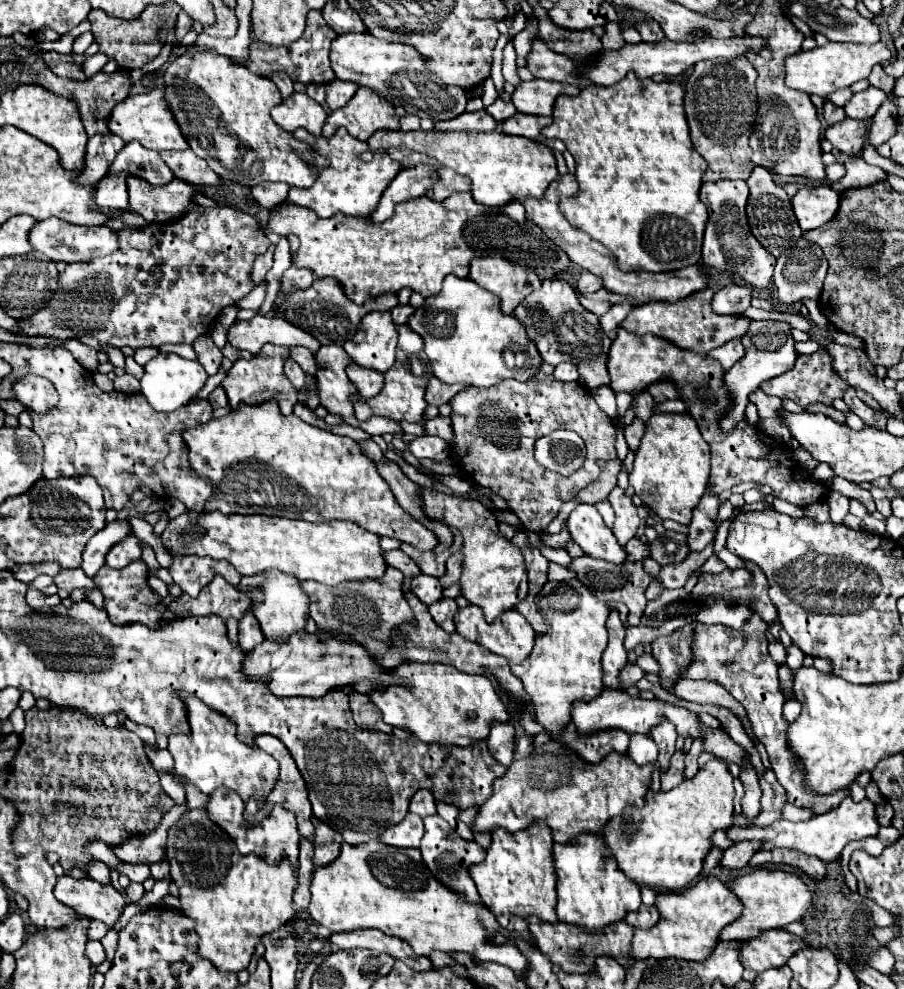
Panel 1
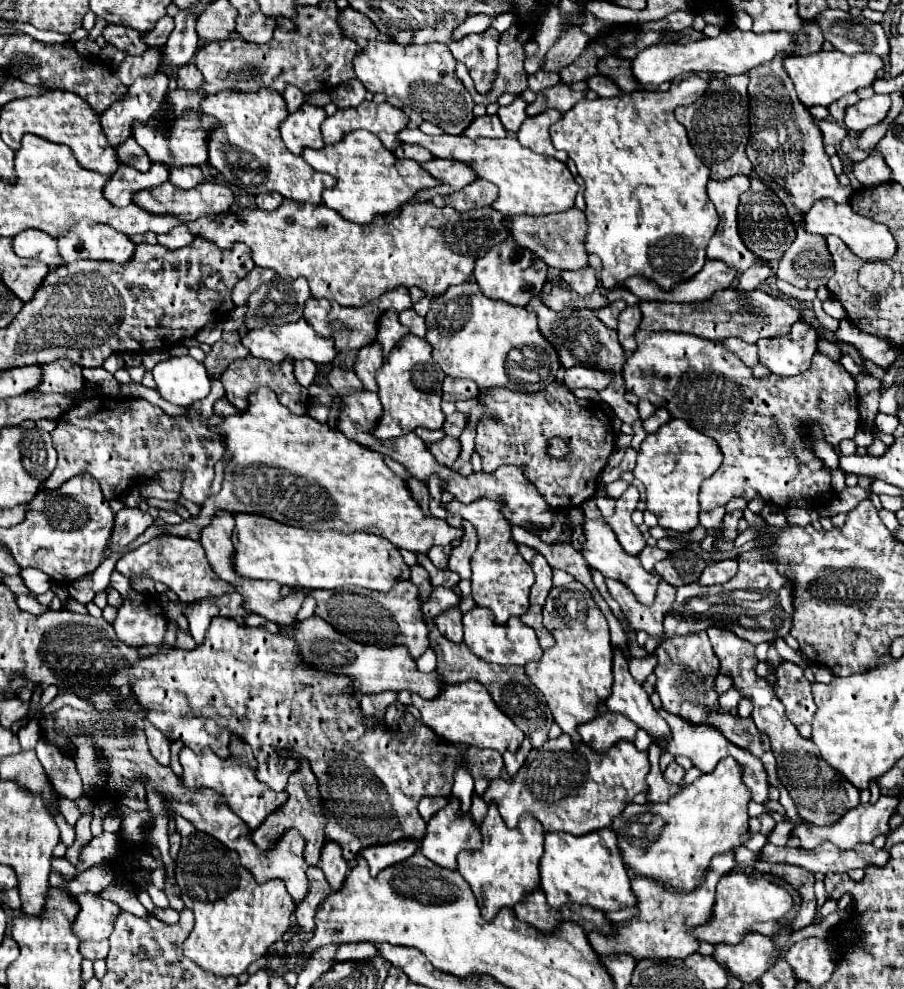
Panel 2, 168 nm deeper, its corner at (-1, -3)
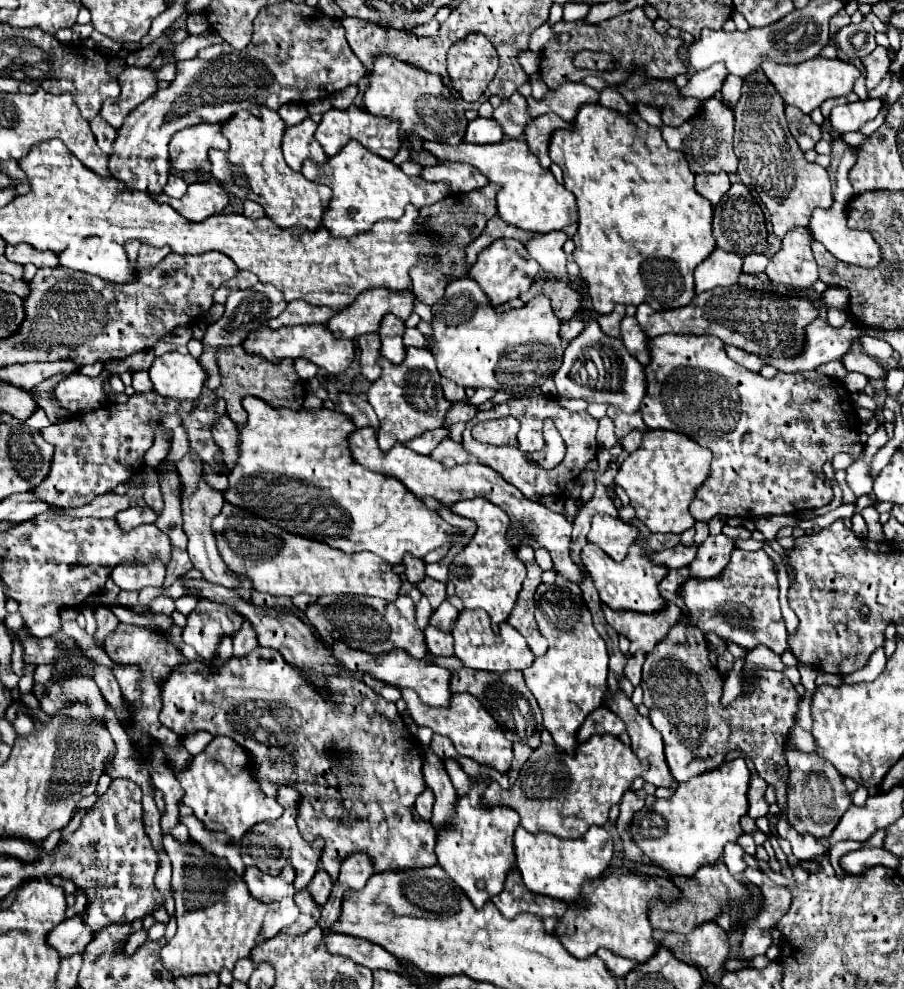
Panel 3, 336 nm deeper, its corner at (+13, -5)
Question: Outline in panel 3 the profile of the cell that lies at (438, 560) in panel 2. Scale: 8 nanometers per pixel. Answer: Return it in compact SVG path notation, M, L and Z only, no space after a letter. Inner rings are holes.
M408 553L404 556L402 563L406 565L406 577L408 577L408 581L412 581L414 585L426 577L426 573L424 573L424 569L426 569L424 559L414 557L414 555Z

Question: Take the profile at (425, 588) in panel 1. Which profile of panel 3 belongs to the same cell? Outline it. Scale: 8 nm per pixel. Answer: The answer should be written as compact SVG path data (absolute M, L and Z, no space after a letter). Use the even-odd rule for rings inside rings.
M444 601L436 611L432 611L428 623L432 627L438 627L440 631L450 631L450 625L452 625L456 615L458 615L458 609L454 609L448 601Z

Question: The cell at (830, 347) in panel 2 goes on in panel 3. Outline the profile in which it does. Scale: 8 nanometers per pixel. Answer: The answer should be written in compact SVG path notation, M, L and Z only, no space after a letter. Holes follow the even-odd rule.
M840 360L822 364L816 369L816 371L822 375L828 375L829 377L840 380L843 380L848 374L848 371Z

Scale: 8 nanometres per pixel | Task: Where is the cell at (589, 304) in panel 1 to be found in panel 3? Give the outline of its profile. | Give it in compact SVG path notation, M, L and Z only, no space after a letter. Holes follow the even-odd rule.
M616 305L612 313L598 317L598 325L600 325L600 329L602 329L606 335L610 335L610 337L620 337L620 327L618 327L618 325L620 325L620 319L622 319L622 317L624 317L624 305Z

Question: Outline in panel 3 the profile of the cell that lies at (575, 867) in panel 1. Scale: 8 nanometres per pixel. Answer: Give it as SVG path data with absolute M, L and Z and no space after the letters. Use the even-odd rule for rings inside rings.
M518 827L514 833L516 863L522 873L524 885L532 893L548 895L566 903L582 901L582 885L586 881L598 879L612 859L612 837L604 827L592 827L582 839L558 839L550 833L528 833Z

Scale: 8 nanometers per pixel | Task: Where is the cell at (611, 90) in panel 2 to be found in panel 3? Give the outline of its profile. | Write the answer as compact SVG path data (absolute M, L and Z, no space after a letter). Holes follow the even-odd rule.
M604 87L602 91L598 91L600 93L600 103L604 105L604 107L614 107L614 109L618 109L620 113L628 113L630 109L632 109L632 105L616 91L616 89L612 89L612 87Z

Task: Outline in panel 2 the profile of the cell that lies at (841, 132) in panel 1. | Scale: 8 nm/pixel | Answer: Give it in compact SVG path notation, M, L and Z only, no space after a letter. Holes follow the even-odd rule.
M816 119L814 123L822 131L824 145L836 145L836 143L840 143L846 137L846 129L842 125L834 123L834 121L820 121L820 119Z

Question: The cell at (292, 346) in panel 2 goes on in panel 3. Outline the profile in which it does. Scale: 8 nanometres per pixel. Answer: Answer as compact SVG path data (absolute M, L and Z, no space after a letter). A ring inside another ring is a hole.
M296 325L296 327L280 327L280 329L270 329L270 327L260 327L258 331L248 333L248 337L242 341L242 347L250 355L260 355L268 361L280 361L280 359L308 359L314 365L326 369L332 375L342 373L352 361L354 361L354 341L344 341L344 339L334 339L332 333L324 329L324 325Z

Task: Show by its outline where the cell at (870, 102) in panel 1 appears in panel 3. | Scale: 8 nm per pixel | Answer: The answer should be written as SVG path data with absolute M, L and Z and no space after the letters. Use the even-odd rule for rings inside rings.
M866 99L866 101L836 105L830 113L832 129L838 131L840 135L858 131L866 121L874 119L880 113L880 105L882 105L880 99Z

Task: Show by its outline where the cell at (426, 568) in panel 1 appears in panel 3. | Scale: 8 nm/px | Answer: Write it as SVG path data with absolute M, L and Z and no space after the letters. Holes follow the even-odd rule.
M426 577L424 581L420 581L418 589L422 591L424 597L428 597L432 609L436 609L436 605L440 605L440 601L446 599L446 585L440 583L440 581L434 581L430 577Z

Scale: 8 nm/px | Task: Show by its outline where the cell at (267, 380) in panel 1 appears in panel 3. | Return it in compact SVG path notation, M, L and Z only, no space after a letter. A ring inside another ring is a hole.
M238 345L238 347L222 347L218 351L218 367L220 367L220 375L222 375L222 385L216 389L216 395L226 401L226 413L238 425L242 425L246 421L246 411L242 407L242 399L246 395L260 397L268 405L286 407L292 411L298 411L306 397L306 385L304 385L304 381L300 381L296 377L294 369L292 369L292 361L272 363L268 359L244 353L244 349Z

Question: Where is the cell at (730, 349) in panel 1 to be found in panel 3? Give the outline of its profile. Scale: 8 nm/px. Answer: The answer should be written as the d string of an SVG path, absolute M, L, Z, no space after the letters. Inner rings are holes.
M726 345L726 353L732 361L736 361L738 365L750 369L750 371L760 371L760 367L764 365L764 359L762 357L756 357L752 353L744 353L742 349L736 349L732 345Z

